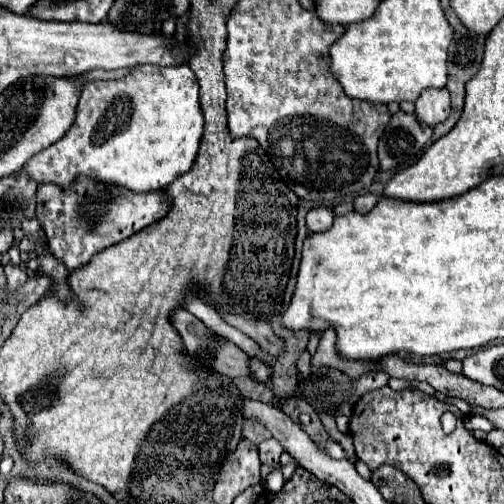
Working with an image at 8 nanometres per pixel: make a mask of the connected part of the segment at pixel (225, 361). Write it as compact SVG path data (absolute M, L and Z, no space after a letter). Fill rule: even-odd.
M221 340L221 344L215 346L215 362L213 362L213 370L217 374L225 374L225 376L249 376L249 356L237 348L233 342L229 340Z

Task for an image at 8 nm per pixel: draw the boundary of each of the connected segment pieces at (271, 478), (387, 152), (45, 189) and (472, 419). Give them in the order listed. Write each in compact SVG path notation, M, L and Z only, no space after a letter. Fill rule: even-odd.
M275 468L275 470L267 476L267 486L265 486L265 490L277 492L283 484L285 484L285 480L283 480L283 474L281 474L281 468Z
M401 110L393 114L379 140L381 170L405 168L415 164L421 158L431 134L433 128L425 128L425 124L421 124L415 114L405 114Z
M77 178L69 190L61 186L39 186L37 190L37 220L45 230L51 254L67 268L85 266L103 248L119 244L165 218L169 208L171 200L165 190L133 194L123 186L105 186L105 182L97 182L95 178Z
M469 416L467 418L467 422L465 422L465 426L467 426L467 430L483 430L483 432L491 432L491 430L495 430L495 426L493 426L493 422L489 422L485 416Z

